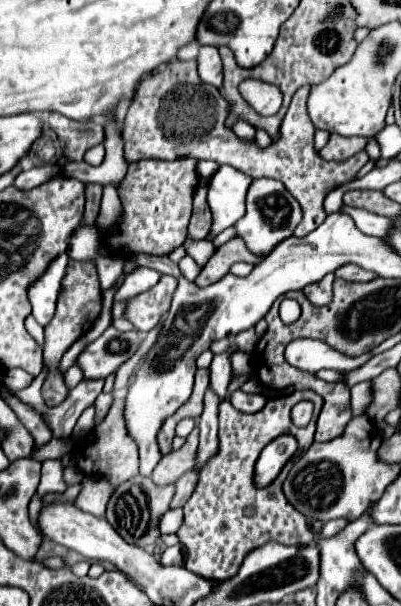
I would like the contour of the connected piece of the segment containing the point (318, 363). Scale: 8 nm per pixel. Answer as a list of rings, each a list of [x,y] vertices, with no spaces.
[[[311,338],[293,340],[285,350],[285,360],[293,368],[309,372],[309,374],[323,370],[323,368],[339,370],[339,372],[353,370],[353,368],[359,368],[361,364],[365,364],[369,358],[371,358],[371,354],[361,354],[357,358],[345,356],[345,354],[333,350],[331,346],[327,346],[325,342],[311,340]]]

